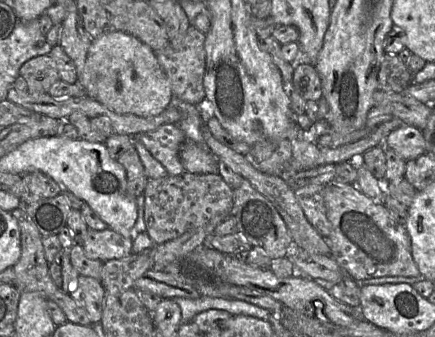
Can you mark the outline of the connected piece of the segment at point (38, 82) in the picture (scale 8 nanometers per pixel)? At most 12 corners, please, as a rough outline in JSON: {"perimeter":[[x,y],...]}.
{"perimeter":[[49,55],[26,61],[19,76],[28,93],[47,93],[59,79]]}

